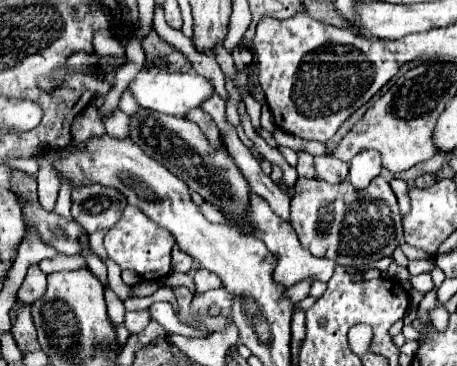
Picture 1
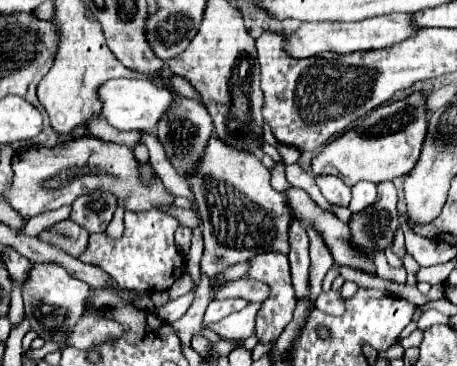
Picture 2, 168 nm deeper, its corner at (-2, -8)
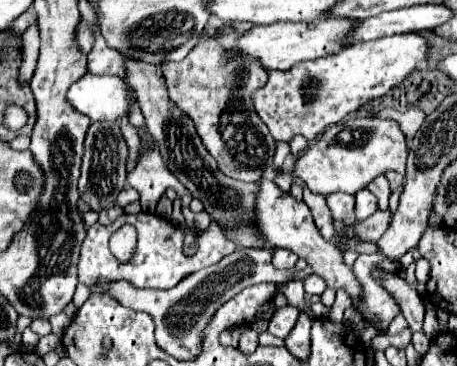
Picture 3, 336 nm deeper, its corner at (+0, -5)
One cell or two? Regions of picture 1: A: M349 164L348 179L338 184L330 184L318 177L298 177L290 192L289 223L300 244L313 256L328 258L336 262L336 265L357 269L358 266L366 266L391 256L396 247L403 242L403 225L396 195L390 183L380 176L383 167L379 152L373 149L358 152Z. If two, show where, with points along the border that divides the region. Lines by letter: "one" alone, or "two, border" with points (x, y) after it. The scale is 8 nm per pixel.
A: two, border (379, 176), (374, 177), (362, 190), (354, 187), (347, 180)

